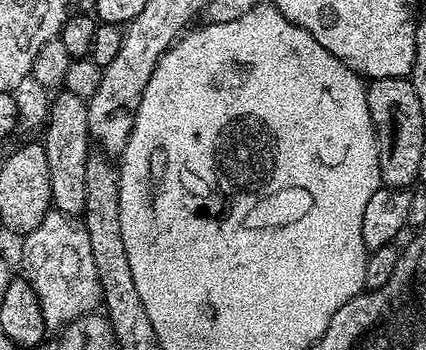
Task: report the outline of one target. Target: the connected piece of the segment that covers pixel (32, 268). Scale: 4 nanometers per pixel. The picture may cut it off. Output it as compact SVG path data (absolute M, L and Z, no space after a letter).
M53 209L38 229L23 236L21 243L24 243L20 247L20 267L24 270L21 272L38 297L45 328L65 327L78 317L93 314L101 306L101 289L91 257L90 237L79 218Z

